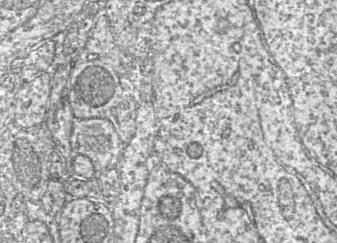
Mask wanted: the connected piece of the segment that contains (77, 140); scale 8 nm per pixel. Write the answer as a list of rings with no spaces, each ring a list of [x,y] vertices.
[[[105,118],[74,119],[70,144],[74,153],[91,160],[96,173],[116,167],[124,146]]]

